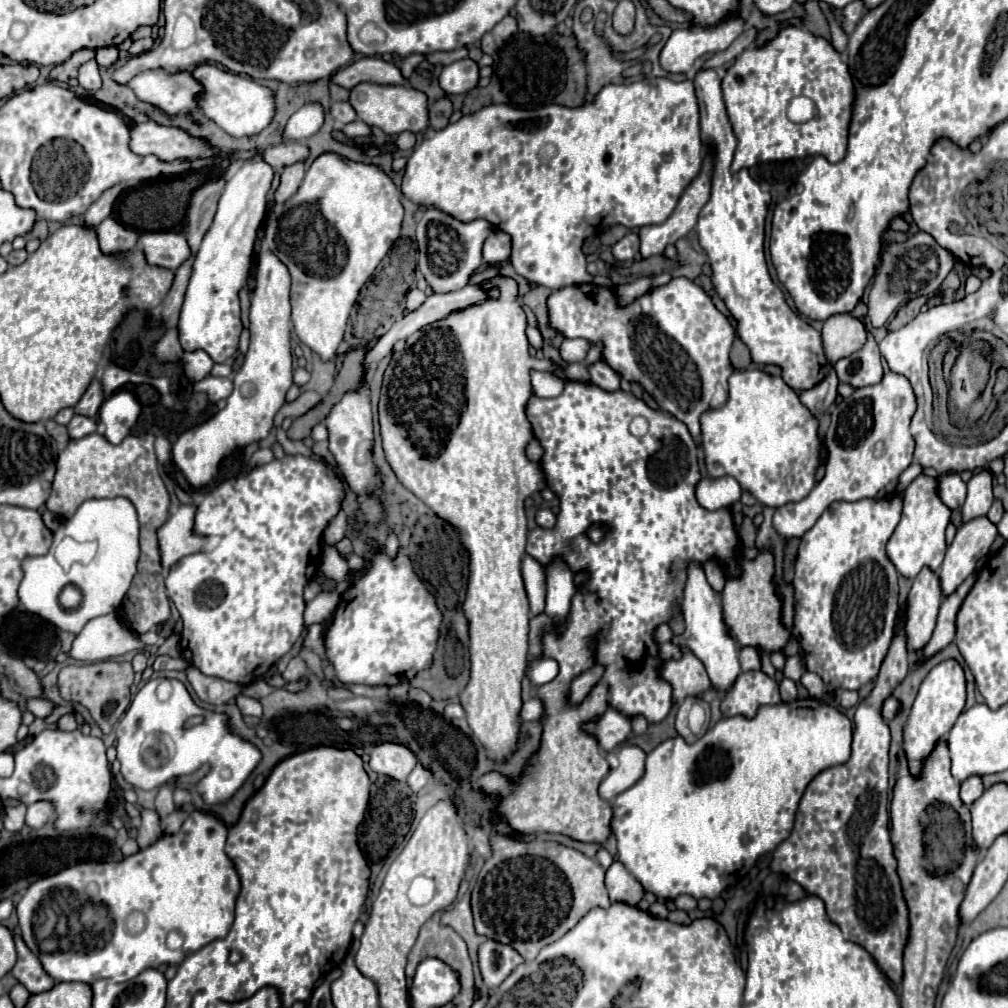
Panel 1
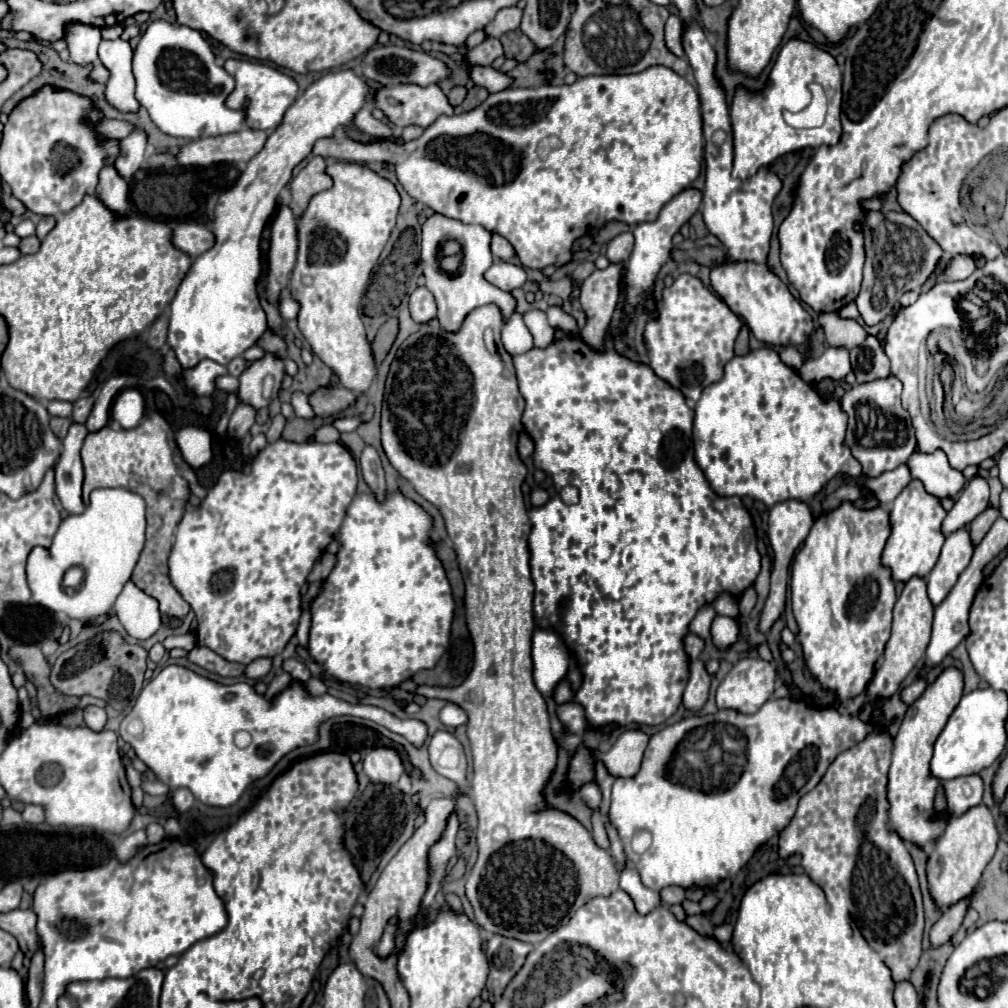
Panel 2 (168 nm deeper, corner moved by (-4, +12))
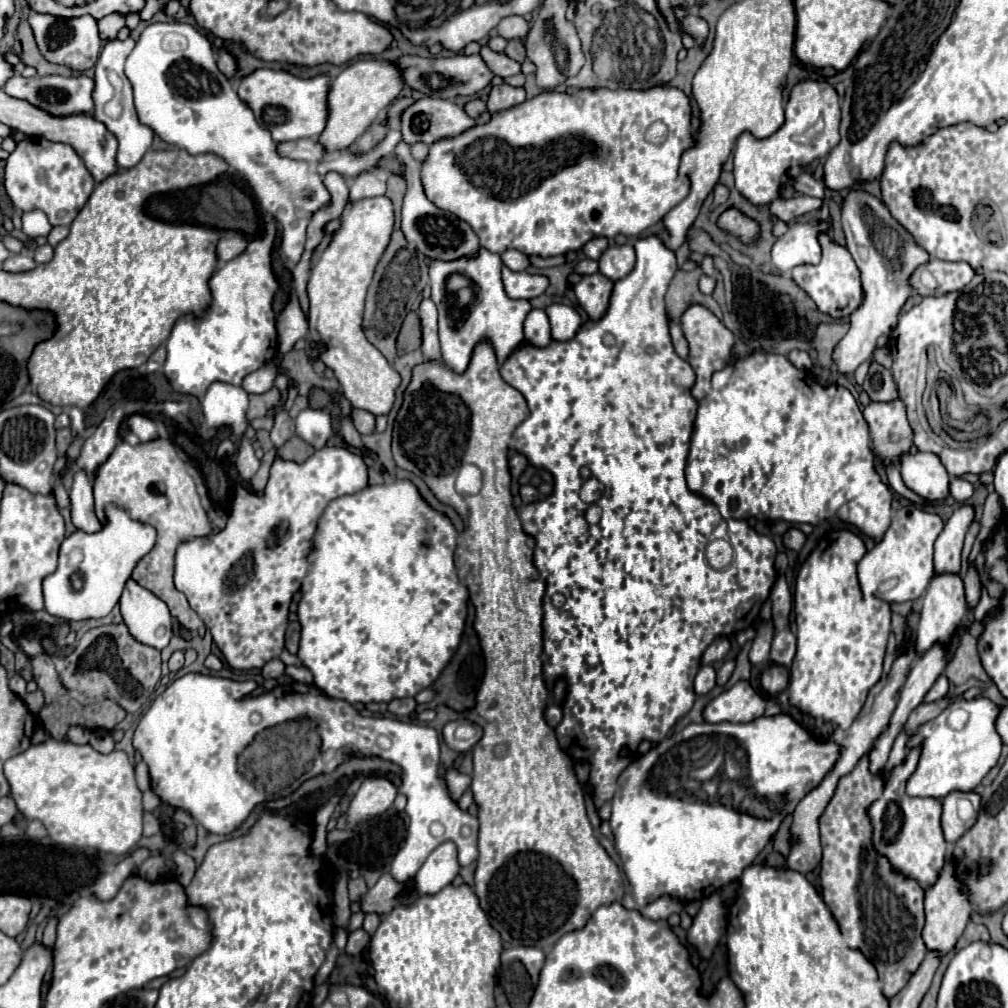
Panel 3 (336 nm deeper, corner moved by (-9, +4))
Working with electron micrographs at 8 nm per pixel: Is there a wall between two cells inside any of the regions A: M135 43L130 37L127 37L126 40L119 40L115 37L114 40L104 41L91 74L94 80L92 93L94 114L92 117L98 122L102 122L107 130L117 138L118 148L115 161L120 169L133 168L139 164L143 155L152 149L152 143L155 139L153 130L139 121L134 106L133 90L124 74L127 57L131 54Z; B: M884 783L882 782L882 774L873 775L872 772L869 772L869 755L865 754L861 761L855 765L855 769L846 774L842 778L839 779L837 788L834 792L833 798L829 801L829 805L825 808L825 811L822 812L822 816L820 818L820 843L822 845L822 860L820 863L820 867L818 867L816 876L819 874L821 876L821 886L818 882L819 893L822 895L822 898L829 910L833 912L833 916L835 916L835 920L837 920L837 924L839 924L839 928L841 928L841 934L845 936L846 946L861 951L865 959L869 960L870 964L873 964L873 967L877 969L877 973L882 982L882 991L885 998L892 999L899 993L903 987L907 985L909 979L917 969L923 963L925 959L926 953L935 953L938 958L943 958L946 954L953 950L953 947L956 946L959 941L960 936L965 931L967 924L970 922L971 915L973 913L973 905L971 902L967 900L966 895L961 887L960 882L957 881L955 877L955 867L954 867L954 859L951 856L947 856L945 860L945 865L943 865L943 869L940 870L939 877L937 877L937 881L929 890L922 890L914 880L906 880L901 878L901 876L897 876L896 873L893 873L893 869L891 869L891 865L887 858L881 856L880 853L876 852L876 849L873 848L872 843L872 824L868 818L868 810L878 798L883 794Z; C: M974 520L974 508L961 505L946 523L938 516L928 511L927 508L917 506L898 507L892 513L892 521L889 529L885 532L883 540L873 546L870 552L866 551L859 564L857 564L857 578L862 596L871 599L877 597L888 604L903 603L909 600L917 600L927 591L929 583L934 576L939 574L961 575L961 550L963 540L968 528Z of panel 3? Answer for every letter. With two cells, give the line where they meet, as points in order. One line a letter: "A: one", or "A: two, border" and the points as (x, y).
A: one
B: two, border (924, 891), (924, 922), (921, 936), (926, 952)
C: two, border (944, 523), (933, 544), (932, 573), (934, 575)

